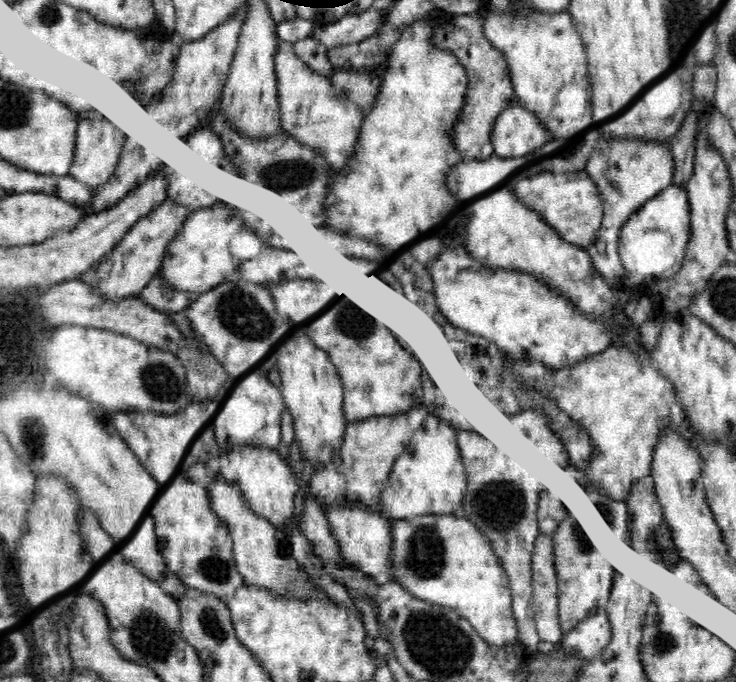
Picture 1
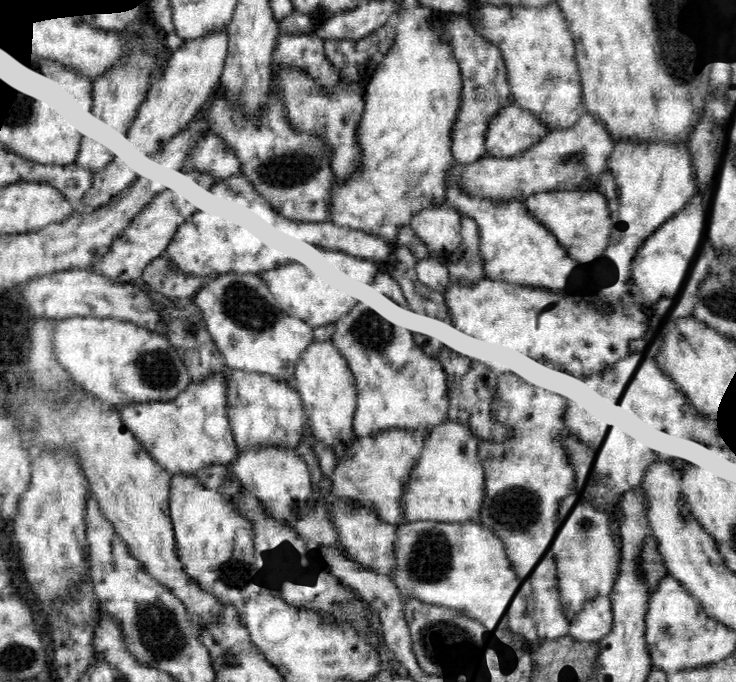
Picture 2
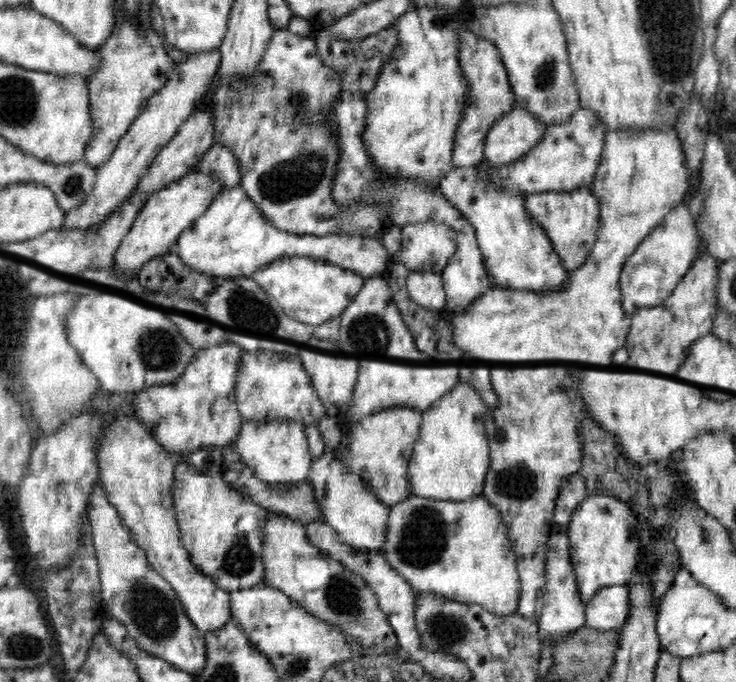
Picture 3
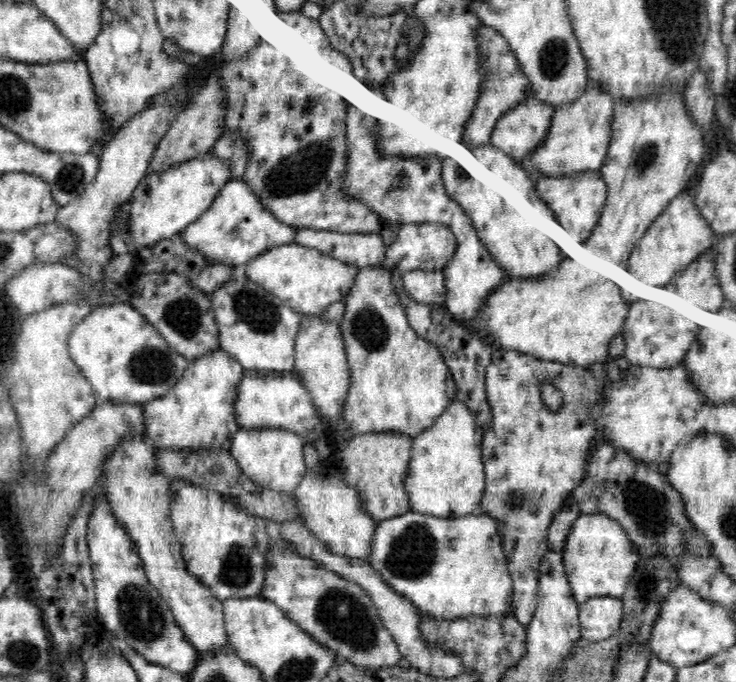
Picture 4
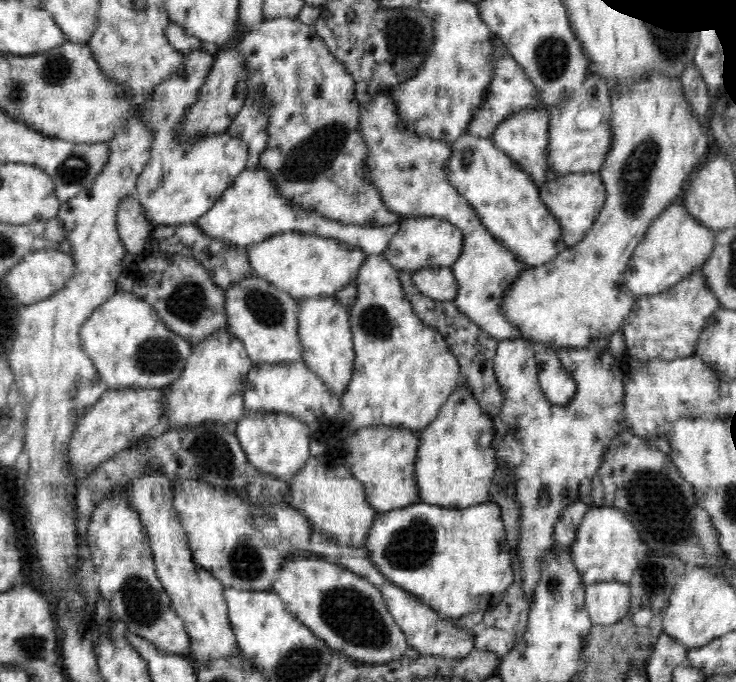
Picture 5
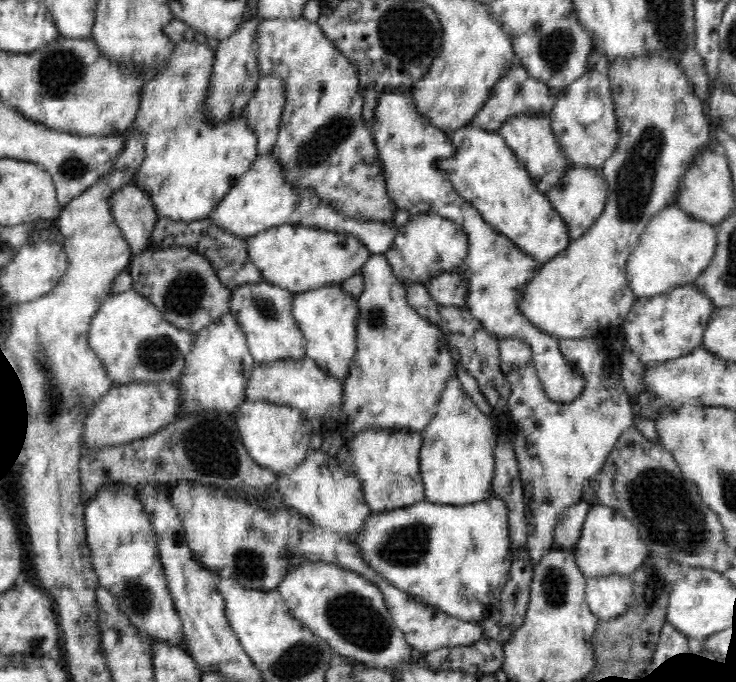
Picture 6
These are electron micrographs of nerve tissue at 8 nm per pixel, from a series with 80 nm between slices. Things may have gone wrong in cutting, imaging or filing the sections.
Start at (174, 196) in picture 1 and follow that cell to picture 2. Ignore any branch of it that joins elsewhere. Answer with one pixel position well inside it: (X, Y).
(209, 155)

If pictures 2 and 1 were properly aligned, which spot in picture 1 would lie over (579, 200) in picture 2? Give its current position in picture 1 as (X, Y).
(571, 178)

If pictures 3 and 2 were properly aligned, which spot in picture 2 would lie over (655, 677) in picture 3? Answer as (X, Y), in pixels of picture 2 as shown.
(646, 681)

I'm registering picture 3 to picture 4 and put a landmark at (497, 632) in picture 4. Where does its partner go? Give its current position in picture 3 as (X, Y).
(503, 618)

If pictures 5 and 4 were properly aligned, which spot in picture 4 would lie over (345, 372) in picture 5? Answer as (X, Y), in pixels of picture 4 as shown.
(340, 379)

